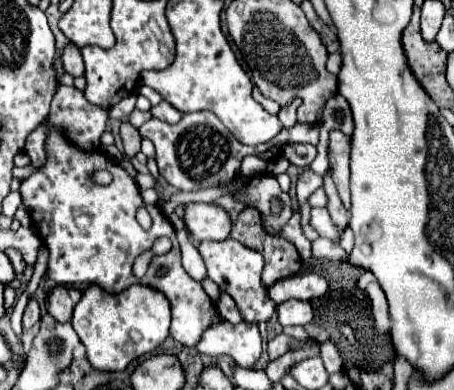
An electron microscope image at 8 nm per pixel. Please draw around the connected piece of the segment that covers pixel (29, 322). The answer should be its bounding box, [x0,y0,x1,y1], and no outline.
[23,300,39,328]

